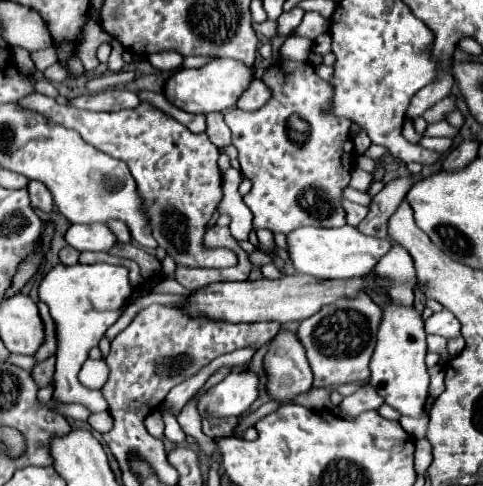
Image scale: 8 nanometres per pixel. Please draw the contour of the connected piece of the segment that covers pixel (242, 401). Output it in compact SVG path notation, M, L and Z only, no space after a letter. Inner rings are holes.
M252 369L244 373L232 371L226 379L222 379L218 385L214 385L200 397L198 409L204 417L242 415L256 401L258 385L260 379Z

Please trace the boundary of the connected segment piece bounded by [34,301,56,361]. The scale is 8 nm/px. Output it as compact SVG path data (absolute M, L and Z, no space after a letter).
M38 301L38 313L40 313L40 319L44 323L44 343L34 353L34 359L44 361L50 355L54 355L54 351L56 351L56 331L54 331L54 321L52 321L52 317L48 313L48 307L42 301Z

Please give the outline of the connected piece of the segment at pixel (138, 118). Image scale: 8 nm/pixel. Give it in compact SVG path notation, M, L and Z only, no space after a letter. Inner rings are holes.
M32 93L20 99L18 105L46 115L52 123L78 131L86 143L124 161L132 171L140 197L144 199L144 213L148 215L154 239L176 263L188 267L230 267L236 263L236 255L230 249L206 251L202 247L206 225L222 199L222 177L216 165L220 151L210 143L206 133L192 133L188 127L148 103L114 113L92 113L58 105L46 95Z

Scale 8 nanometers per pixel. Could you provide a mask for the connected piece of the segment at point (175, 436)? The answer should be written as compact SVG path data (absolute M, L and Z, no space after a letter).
M164 413L164 423L166 423L166 431L164 431L166 439L170 439L176 447L178 447L178 445L184 445L184 431L180 429L176 417Z

